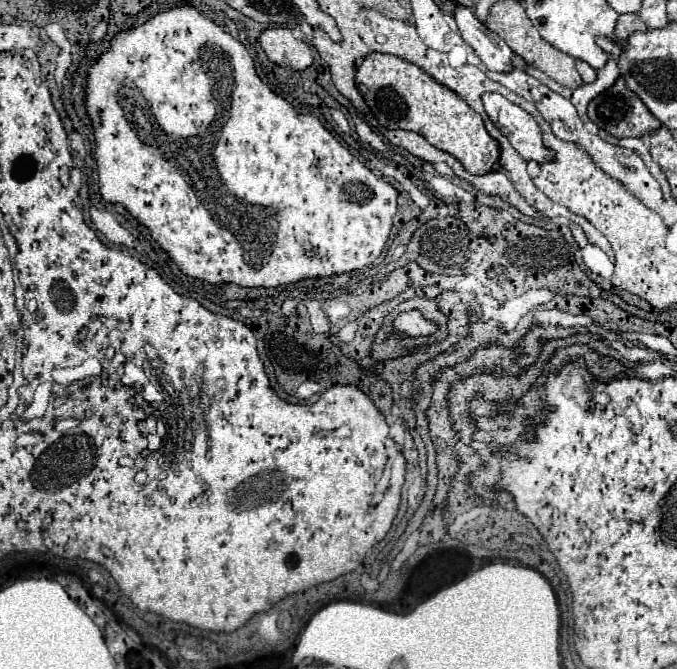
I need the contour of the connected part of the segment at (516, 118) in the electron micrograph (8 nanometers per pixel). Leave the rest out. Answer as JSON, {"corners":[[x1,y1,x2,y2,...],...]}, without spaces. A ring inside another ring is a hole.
{"corners":[[484,93,482,101,492,123,526,161,546,163,546,159,554,159,554,151,542,143,542,131,530,113,498,93]]}

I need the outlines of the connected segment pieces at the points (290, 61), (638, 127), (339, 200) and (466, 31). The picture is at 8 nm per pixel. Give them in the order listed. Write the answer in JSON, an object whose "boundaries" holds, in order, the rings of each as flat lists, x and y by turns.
{"boundaries":[[[270,27,260,35,260,45,268,59,276,65,302,71,312,65,310,47,296,39,288,27]],[[618,77,618,83,610,91,602,91,602,95,590,101,588,117,614,137,640,137,660,127,660,121,648,111,642,99,626,89,622,77]],[[180,3,168,11,154,15,142,25,116,33,108,49,96,59,98,61,88,69,84,107,94,127,100,195,108,203,122,203,128,213,150,231,150,235,170,255,170,259,180,267,182,273,212,285,236,283,240,287,274,289,280,285,298,283,302,279,350,273,378,259,388,243,392,221,398,211,398,191,388,181,364,167,354,155,350,155,348,149,342,147,332,133,328,133,328,129,318,121,316,115,298,113,286,99,276,95,258,77,254,59,250,57,248,49,220,25,200,15,190,3]],[[456,5,454,19,464,41,476,51,476,55,490,71,512,69,512,49,506,45,504,39,500,39,482,21,478,21,466,5]]]}

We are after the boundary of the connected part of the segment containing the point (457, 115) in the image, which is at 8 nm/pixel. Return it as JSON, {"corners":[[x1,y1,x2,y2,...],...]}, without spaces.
{"corners":[[370,53,356,73,356,87,380,125,420,133,430,145,454,155,466,171,486,175,500,159,500,143,488,135,482,117,462,97,440,85,418,65,394,55]]}

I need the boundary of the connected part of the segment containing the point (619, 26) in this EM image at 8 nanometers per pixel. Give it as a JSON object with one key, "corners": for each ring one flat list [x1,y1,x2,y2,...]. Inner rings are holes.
{"corners":[[626,13,620,15,616,21,616,29,614,29,614,37,616,39,626,39,630,33,634,31,646,31,646,25,642,23,642,19,636,13]]}

